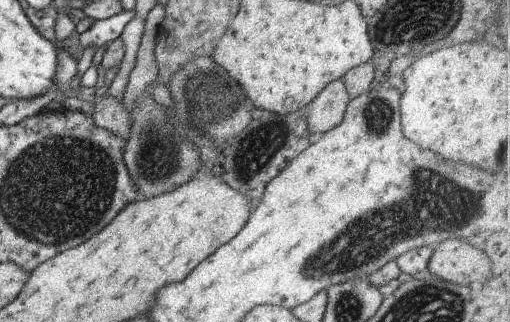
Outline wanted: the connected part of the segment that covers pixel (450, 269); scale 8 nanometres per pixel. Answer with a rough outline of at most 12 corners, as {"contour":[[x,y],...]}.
{"contour":[[463,241],[432,250],[431,276],[457,285],[483,284],[490,259]]}

